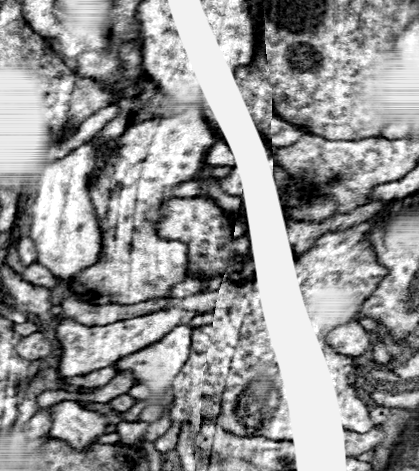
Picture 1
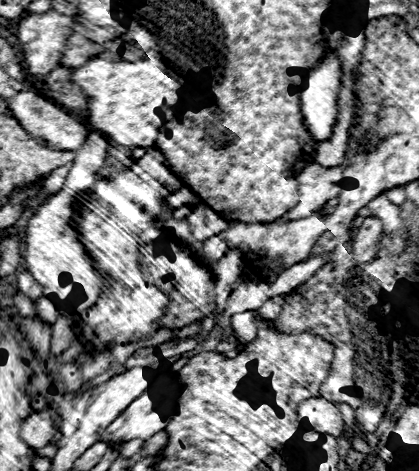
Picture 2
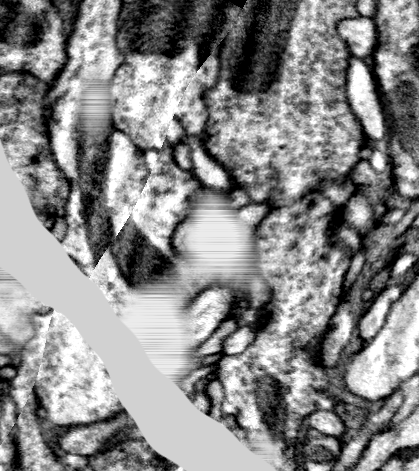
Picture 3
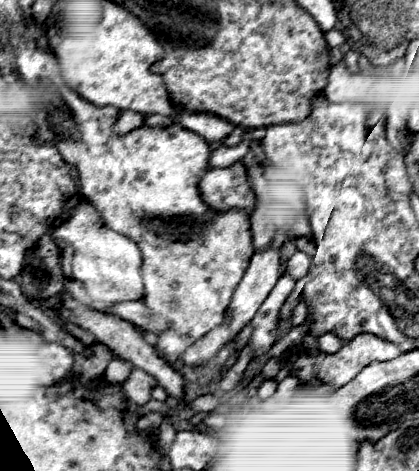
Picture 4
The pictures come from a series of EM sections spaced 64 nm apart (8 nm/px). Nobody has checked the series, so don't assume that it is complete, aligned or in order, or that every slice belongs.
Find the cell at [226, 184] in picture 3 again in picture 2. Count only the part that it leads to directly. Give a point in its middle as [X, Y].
[183, 197]

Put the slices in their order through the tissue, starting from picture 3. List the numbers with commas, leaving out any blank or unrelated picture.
3, 4, 1, 2

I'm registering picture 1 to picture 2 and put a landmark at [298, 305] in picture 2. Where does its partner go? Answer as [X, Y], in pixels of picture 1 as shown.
[380, 219]

